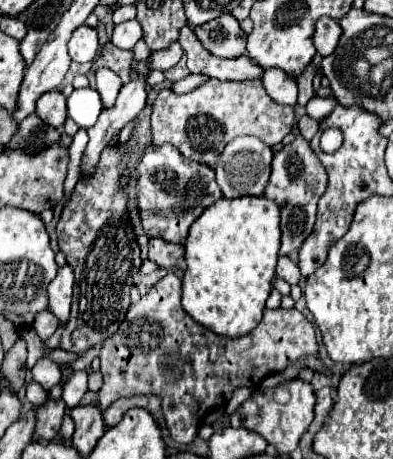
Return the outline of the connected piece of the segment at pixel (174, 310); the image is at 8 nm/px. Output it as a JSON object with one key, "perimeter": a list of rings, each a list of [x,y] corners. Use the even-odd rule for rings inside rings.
{"perimeter":[[[166,275],[160,279],[136,305],[130,305],[124,323],[120,329],[102,343],[100,361],[102,361],[102,375],[104,385],[100,389],[98,405],[108,409],[120,397],[132,397],[136,393],[158,393],[162,397],[162,411],[170,435],[178,443],[192,443],[198,435],[198,427],[202,417],[214,407],[222,407],[228,403],[232,391],[240,385],[244,387],[258,387],[258,383],[272,375],[280,373],[290,367],[294,361],[302,357],[318,357],[318,341],[312,323],[298,311],[298,309],[266,309],[264,319],[260,325],[240,337],[240,339],[224,339],[206,327],[200,327],[186,311],[182,311],[182,277],[180,275]]]}

